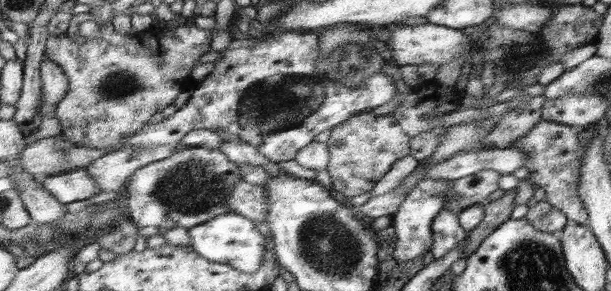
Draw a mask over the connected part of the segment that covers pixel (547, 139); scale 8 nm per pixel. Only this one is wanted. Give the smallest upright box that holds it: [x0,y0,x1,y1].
[513,120,589,227]

